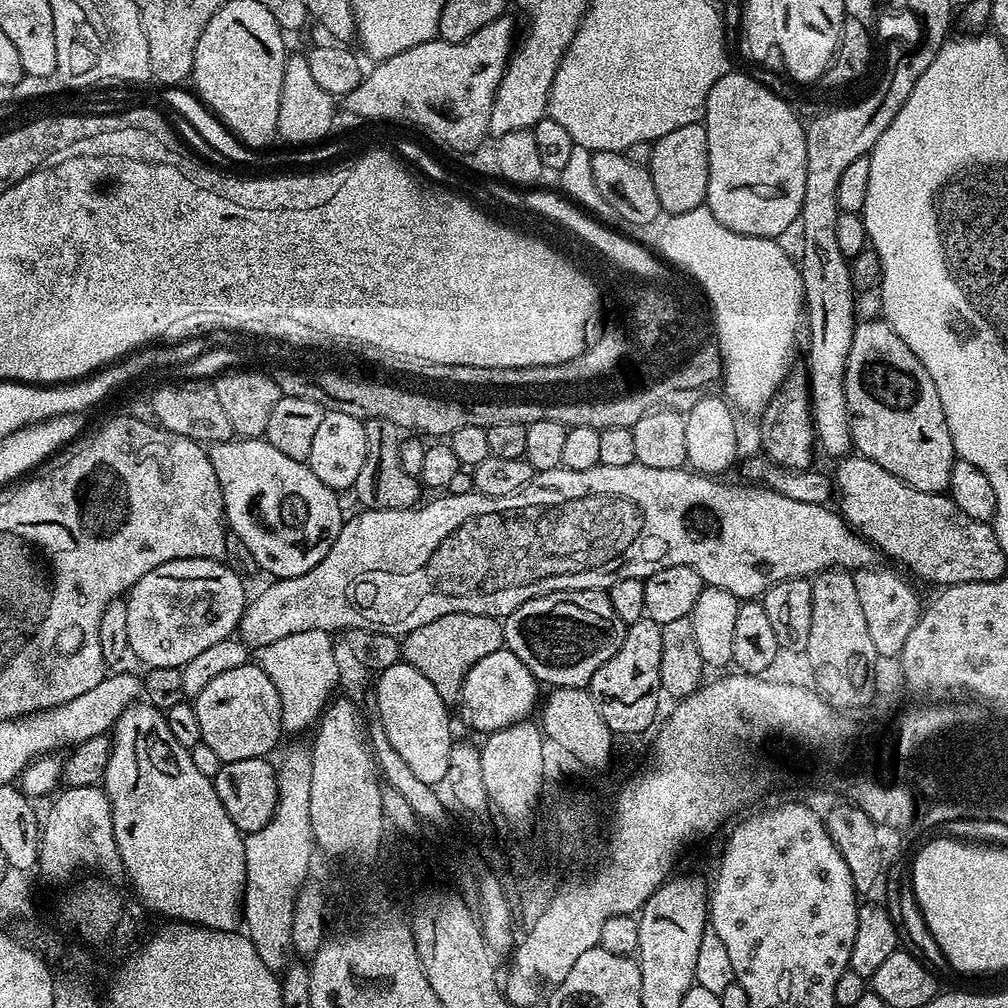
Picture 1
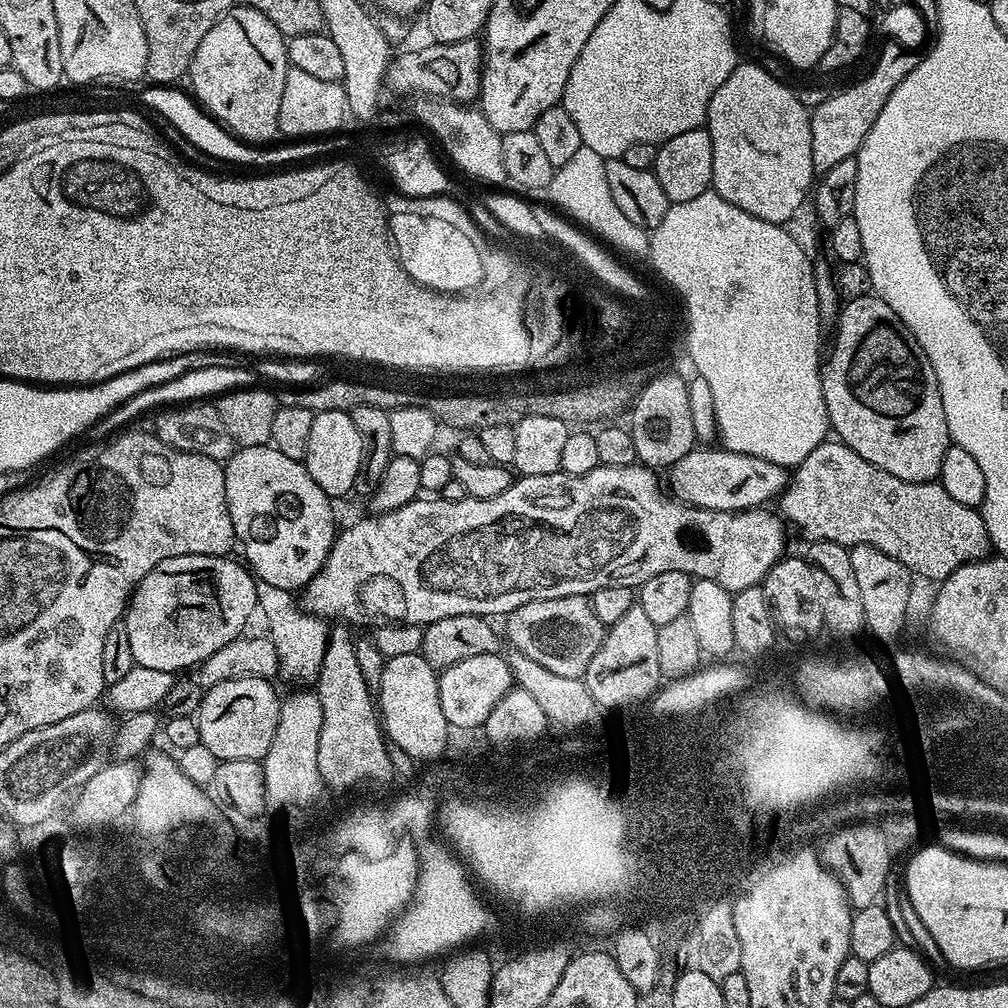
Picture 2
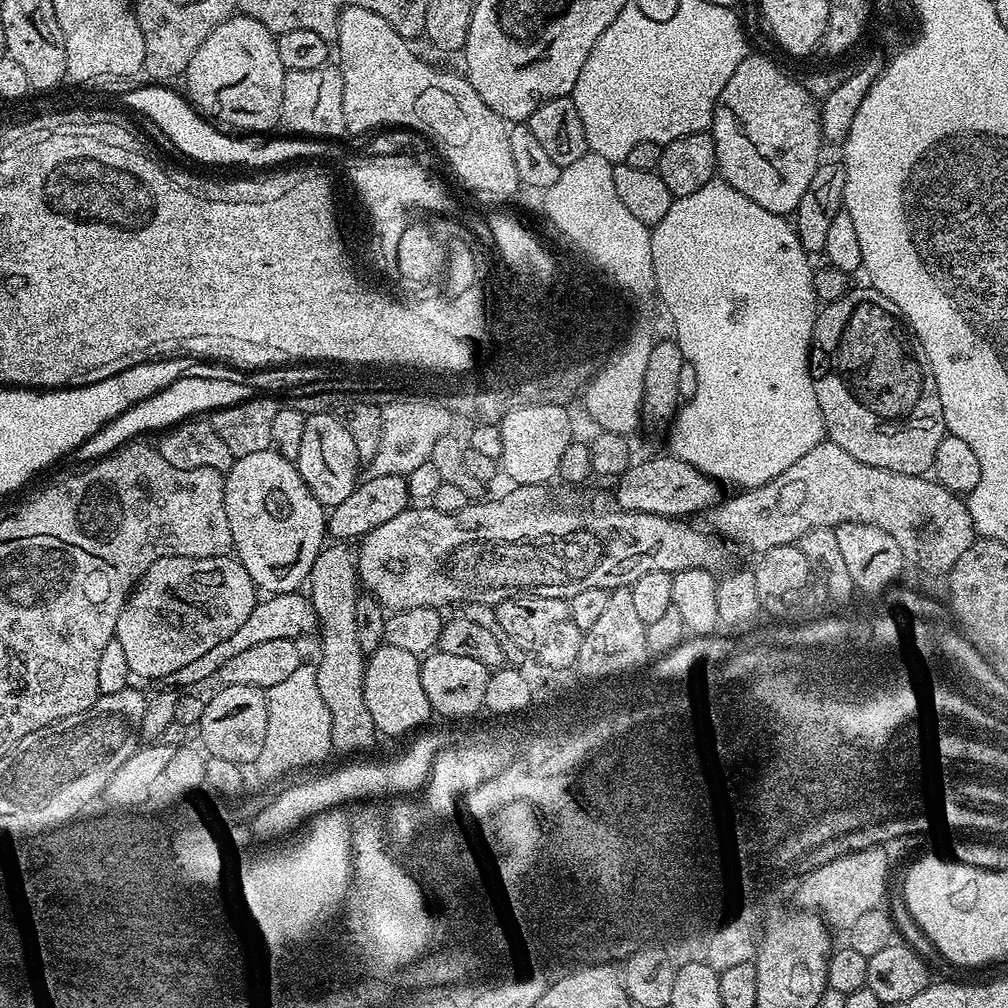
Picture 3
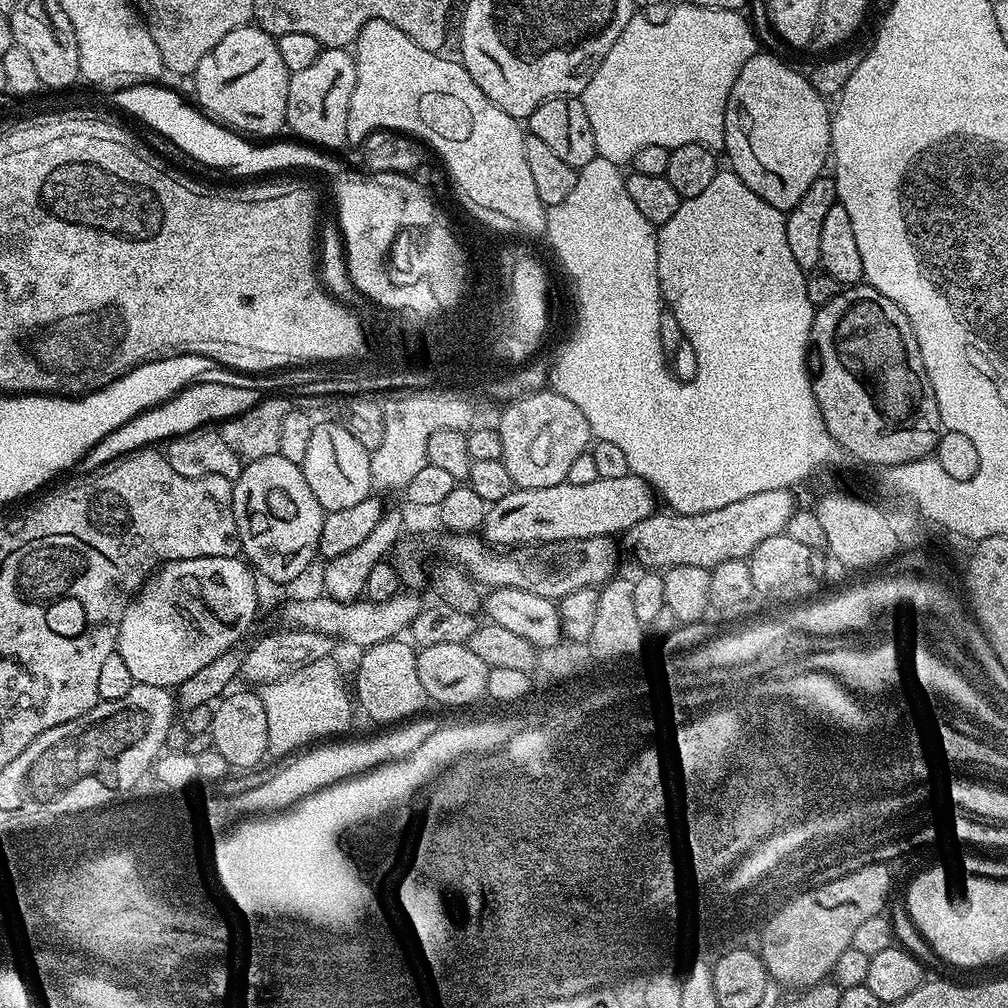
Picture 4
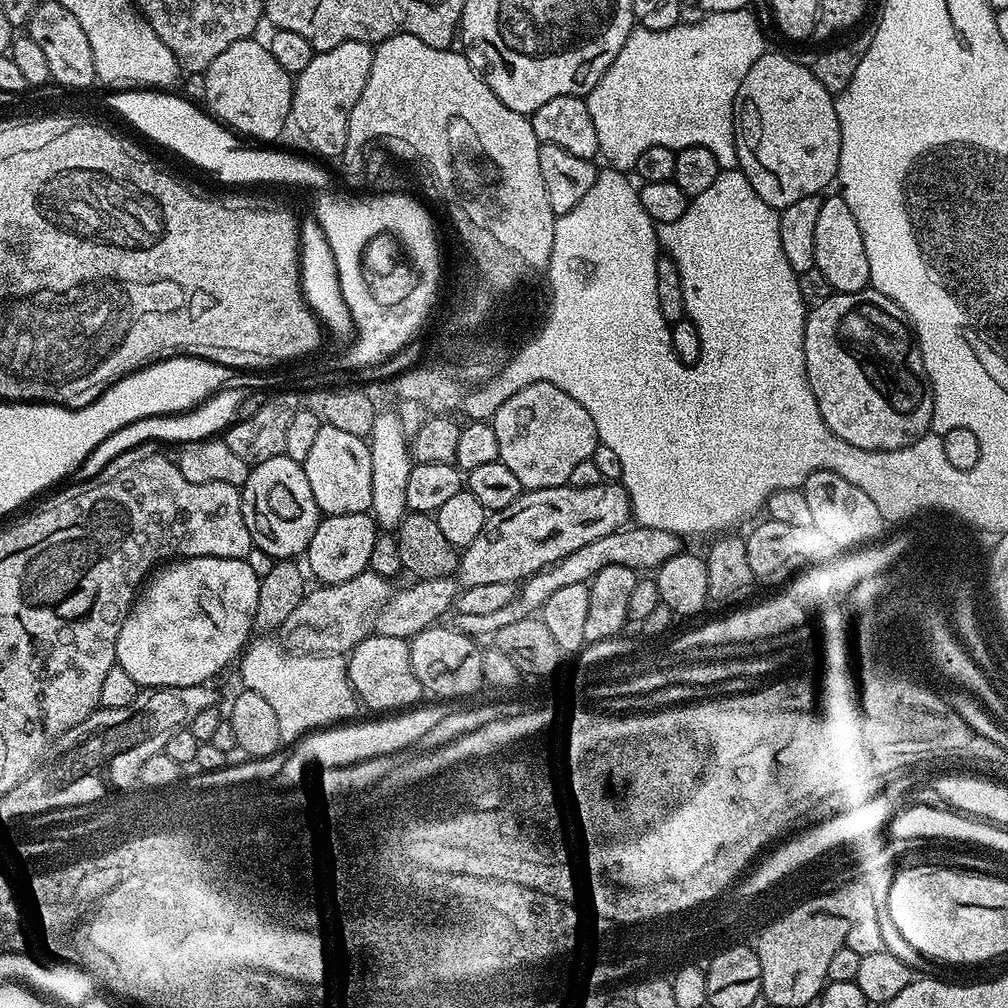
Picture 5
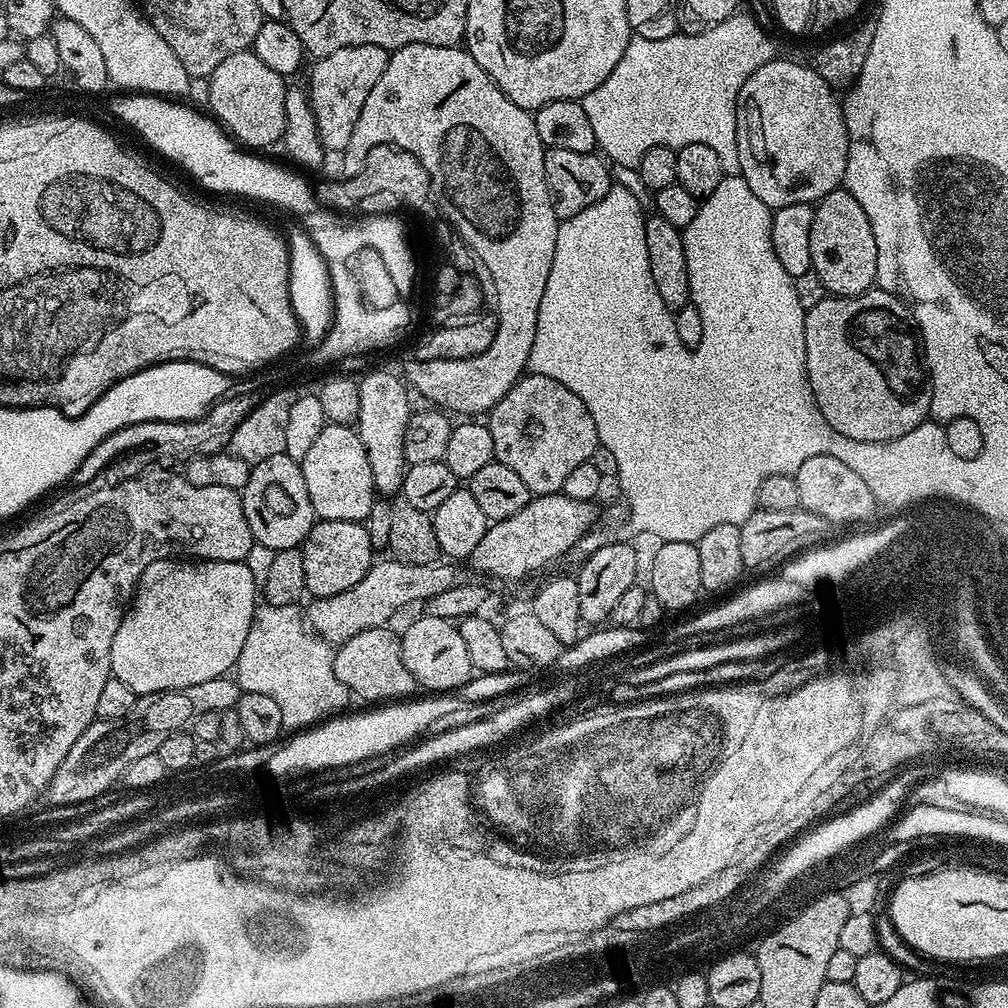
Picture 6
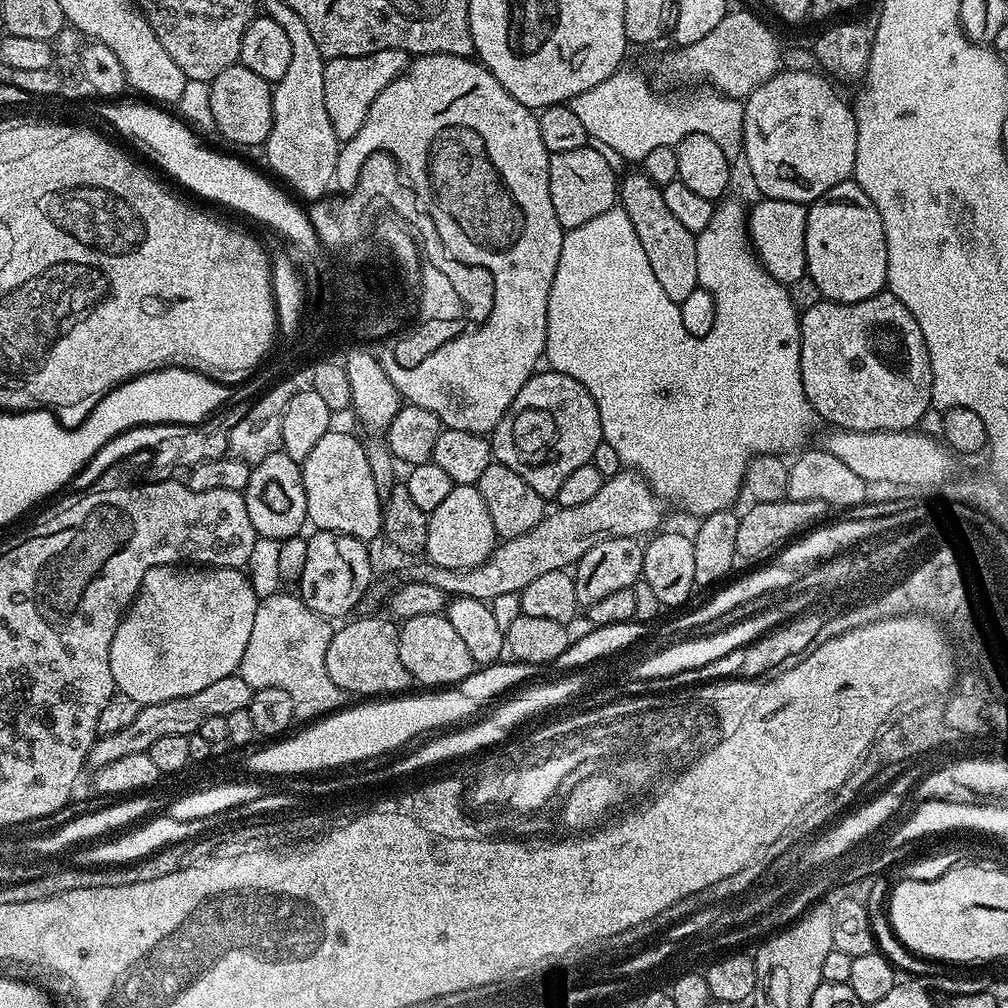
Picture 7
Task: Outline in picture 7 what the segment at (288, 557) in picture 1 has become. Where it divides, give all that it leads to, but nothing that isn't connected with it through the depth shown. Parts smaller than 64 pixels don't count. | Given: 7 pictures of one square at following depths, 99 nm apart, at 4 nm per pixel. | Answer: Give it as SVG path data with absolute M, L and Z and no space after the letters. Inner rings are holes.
M285 452L270 454L262 462L252 465L250 482L243 490L246 510L250 510L250 522L254 522L257 537L288 540L291 536L301 535L305 527L308 511L306 510L306 490L301 465L294 462Z

